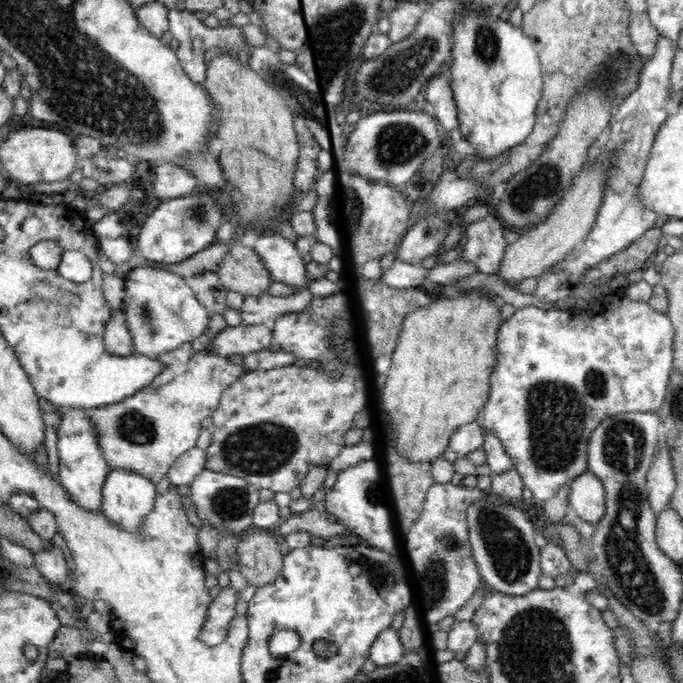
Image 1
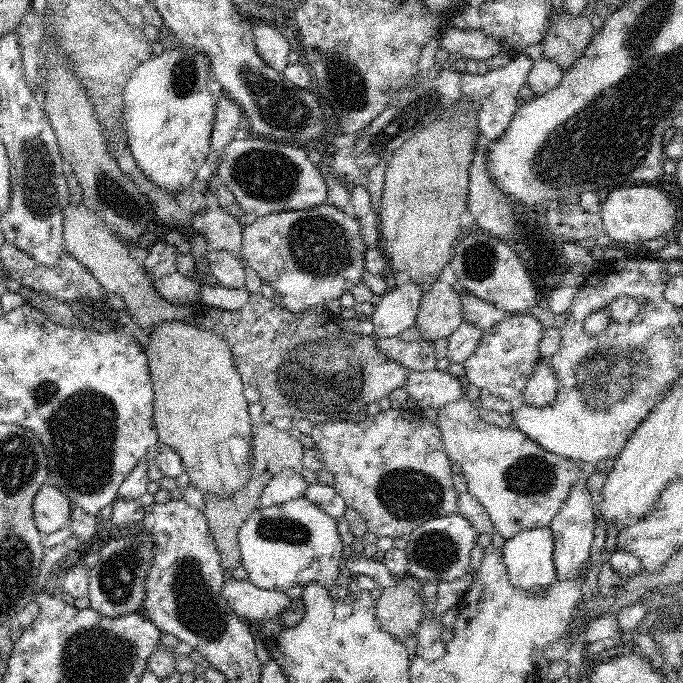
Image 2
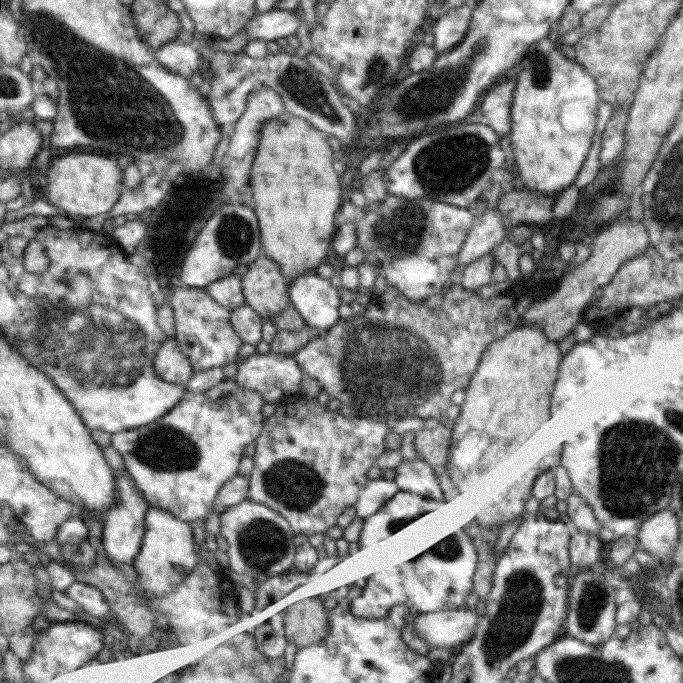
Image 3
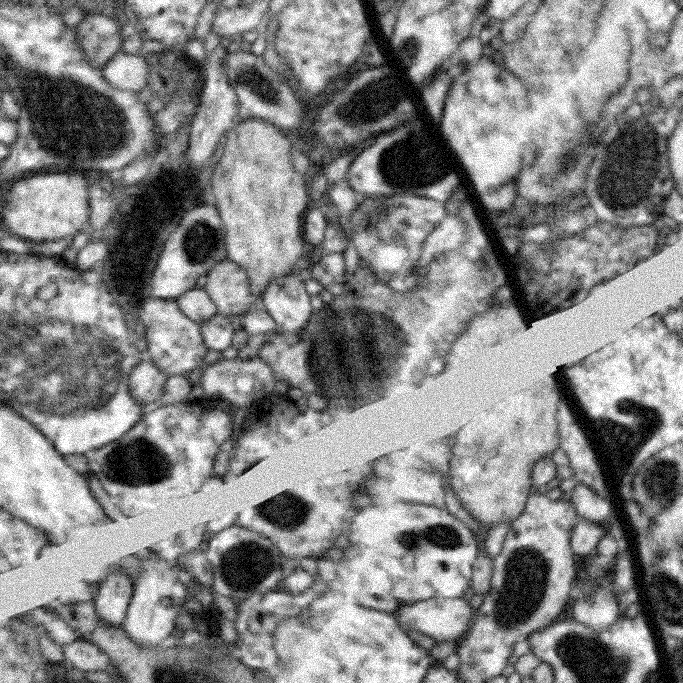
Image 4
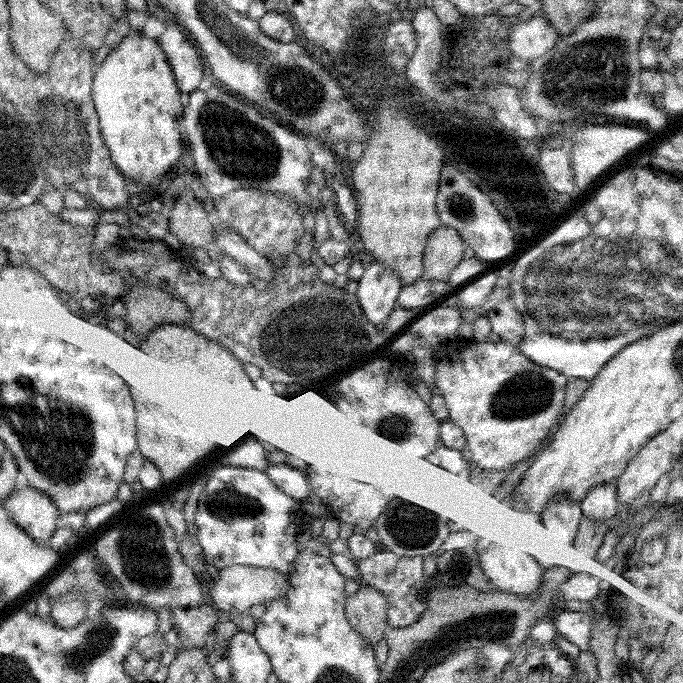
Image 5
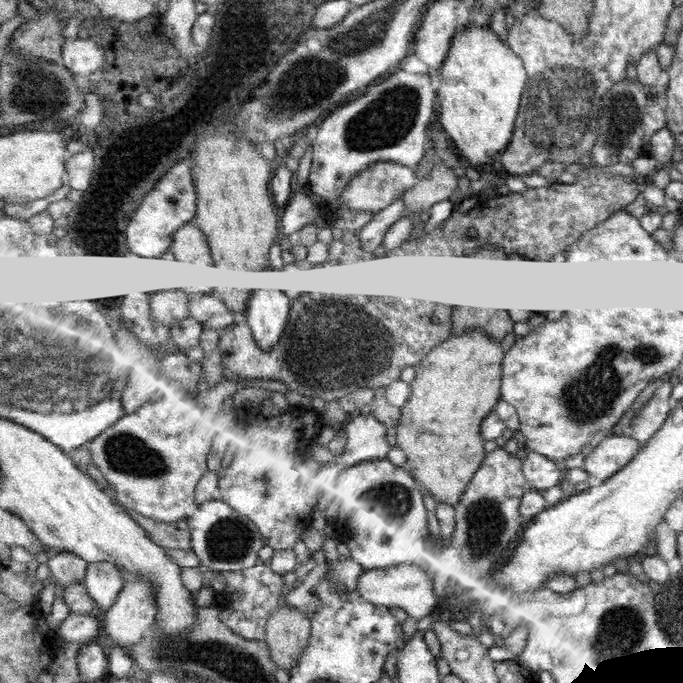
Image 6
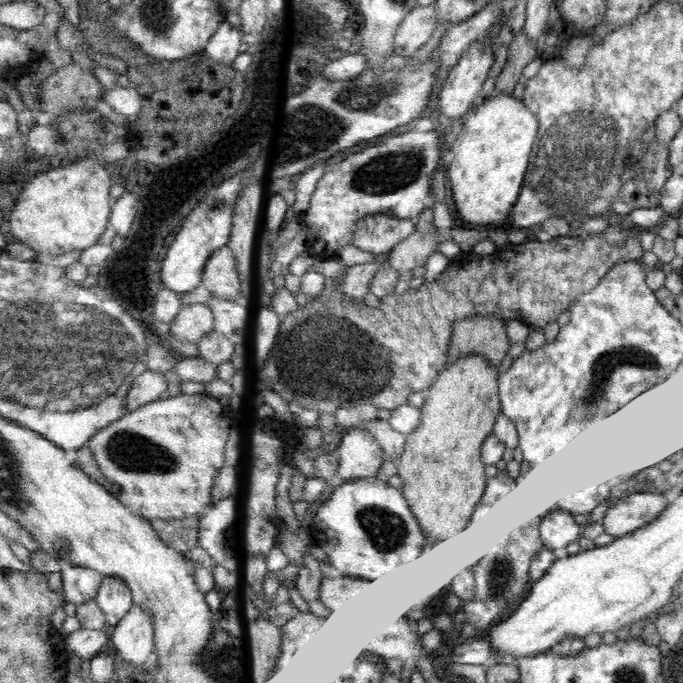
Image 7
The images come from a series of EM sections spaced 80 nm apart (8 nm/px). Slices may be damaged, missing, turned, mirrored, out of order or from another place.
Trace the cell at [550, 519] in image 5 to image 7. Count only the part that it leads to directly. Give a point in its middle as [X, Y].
[116, 598]

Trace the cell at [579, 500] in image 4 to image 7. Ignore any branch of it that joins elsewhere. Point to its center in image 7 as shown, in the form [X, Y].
[559, 530]

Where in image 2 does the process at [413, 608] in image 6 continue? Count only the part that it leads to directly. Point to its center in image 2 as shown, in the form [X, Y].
[244, 600]

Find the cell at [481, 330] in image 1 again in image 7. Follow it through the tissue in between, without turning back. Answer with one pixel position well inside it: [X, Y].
[445, 477]

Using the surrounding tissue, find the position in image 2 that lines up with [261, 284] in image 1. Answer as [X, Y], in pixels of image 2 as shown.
[416, 328]

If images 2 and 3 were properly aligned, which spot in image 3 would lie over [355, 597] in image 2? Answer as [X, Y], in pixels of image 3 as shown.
[352, 606]

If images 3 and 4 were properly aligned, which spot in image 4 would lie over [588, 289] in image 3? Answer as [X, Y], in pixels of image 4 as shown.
[532, 272]

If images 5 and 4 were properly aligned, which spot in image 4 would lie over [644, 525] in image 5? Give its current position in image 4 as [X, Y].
[29, 618]

